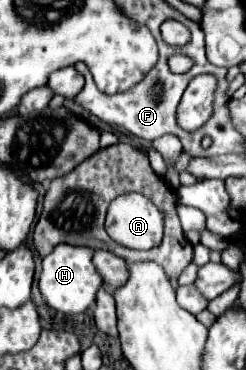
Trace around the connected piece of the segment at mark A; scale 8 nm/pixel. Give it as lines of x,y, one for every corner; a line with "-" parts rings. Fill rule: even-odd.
142,194
118,196
106,216
106,232
110,238
132,250
150,250
160,244
164,216

